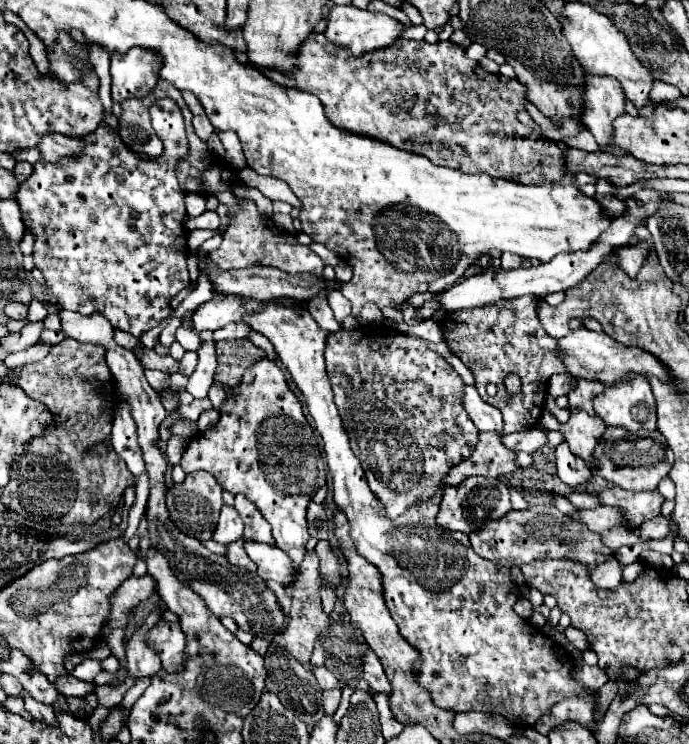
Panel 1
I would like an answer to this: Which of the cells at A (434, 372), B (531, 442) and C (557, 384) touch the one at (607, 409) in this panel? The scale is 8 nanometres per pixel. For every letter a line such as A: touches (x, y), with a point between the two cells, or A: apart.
A: apart
B: apart
C: apart

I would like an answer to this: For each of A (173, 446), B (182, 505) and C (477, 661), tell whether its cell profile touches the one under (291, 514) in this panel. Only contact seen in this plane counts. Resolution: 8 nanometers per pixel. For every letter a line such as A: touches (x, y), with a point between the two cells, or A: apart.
A: touches (183, 451)
B: touches (209, 474)
C: touches (320, 446)

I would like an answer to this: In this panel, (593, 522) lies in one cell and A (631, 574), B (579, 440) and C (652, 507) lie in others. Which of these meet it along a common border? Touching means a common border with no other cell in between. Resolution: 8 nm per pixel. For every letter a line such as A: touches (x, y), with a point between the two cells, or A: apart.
A: apart
B: apart
C: touches (617, 508)

